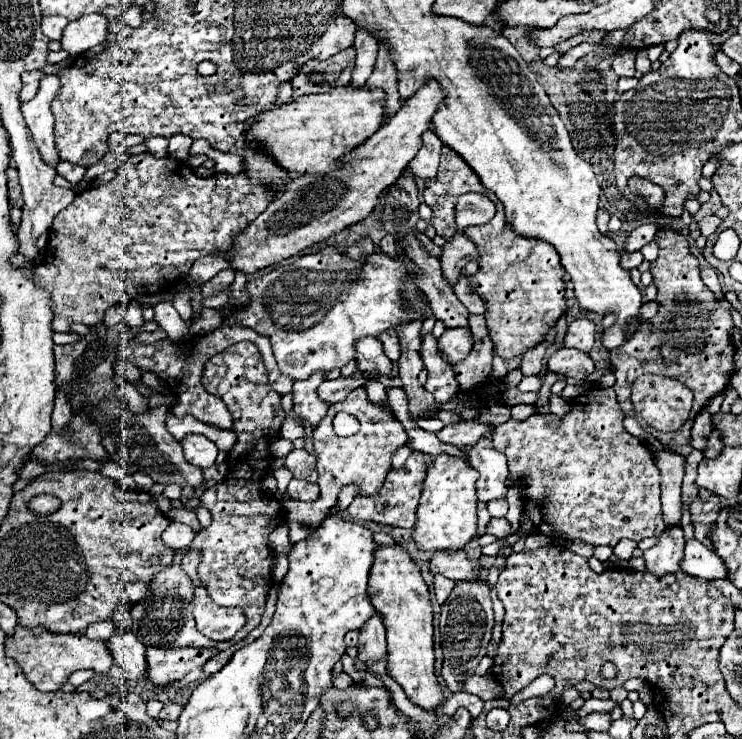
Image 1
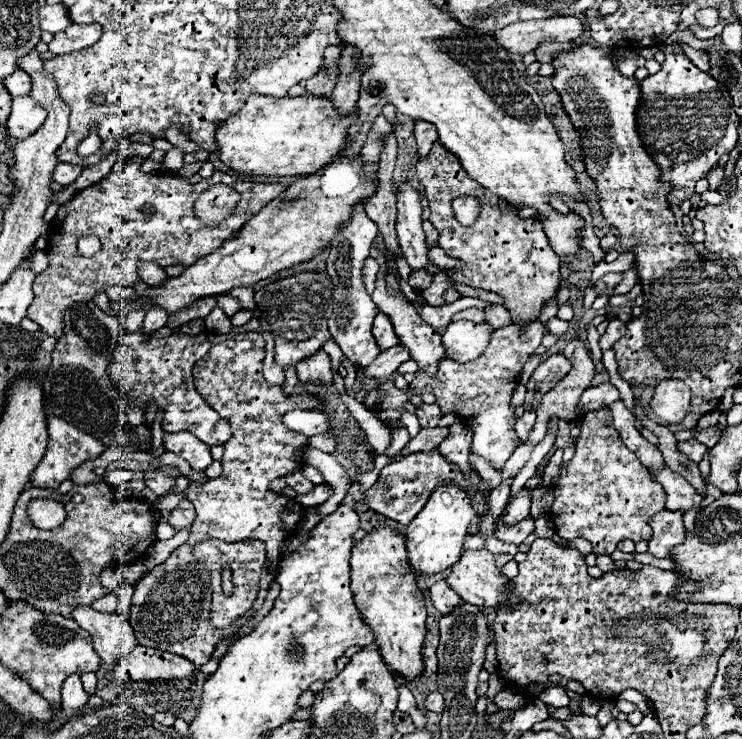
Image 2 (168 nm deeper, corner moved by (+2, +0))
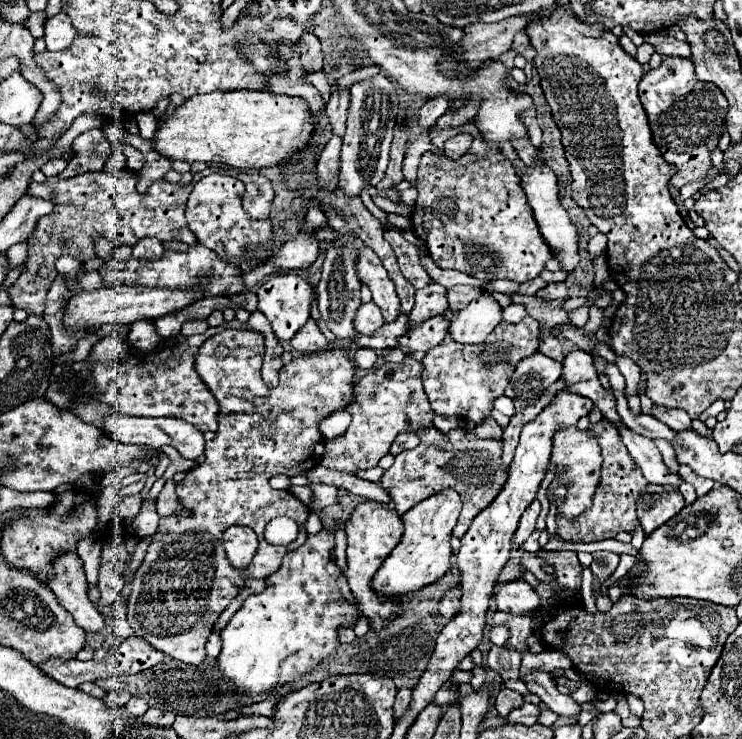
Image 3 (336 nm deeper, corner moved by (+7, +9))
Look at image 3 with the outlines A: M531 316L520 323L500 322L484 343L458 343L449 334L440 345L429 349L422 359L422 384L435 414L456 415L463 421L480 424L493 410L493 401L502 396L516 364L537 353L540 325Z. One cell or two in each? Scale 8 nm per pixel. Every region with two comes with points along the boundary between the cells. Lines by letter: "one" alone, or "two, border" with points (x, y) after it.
A: one

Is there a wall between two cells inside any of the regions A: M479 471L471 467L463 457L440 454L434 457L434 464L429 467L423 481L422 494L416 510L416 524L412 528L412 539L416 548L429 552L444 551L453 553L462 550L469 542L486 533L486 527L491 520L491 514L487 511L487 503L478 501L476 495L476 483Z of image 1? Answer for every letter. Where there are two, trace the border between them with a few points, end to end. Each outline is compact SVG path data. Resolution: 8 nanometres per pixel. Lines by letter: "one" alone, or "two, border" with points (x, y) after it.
A: two, border (478, 501), (475, 506), (477, 521), (476, 537)

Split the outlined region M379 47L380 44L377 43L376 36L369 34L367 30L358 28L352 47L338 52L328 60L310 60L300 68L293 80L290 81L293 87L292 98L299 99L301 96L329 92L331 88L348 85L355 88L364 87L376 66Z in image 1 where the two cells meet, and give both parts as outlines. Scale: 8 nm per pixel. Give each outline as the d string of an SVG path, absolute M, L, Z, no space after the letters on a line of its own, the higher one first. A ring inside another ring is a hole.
M358 28L352 45L356 57L350 86L361 88L367 83L367 79L376 66L379 47L380 44L377 43L376 36L369 34L367 30Z
M350 47L328 60L313 59L306 62L290 81L292 98L299 99L308 94L329 92L331 88L350 85L355 57L355 49Z

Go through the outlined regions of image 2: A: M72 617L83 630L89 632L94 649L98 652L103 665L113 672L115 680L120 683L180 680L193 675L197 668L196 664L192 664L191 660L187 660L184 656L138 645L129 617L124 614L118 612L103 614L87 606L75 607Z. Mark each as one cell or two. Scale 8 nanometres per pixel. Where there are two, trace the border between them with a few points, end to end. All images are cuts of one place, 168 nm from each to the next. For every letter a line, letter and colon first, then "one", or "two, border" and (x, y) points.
A: two, border (137, 644), (131, 653), (126, 655), (111, 670)

